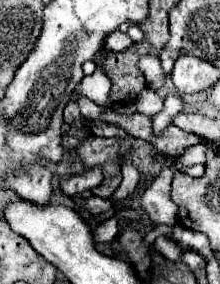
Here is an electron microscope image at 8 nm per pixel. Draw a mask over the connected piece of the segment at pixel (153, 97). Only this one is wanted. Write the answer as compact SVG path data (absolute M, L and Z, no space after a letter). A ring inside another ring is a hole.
M145 87L145 89L139 93L135 105L137 105L137 111L139 111L139 113L143 113L143 115L147 115L147 117L153 117L153 115L157 115L157 113L161 111L161 97L159 97L153 89Z

